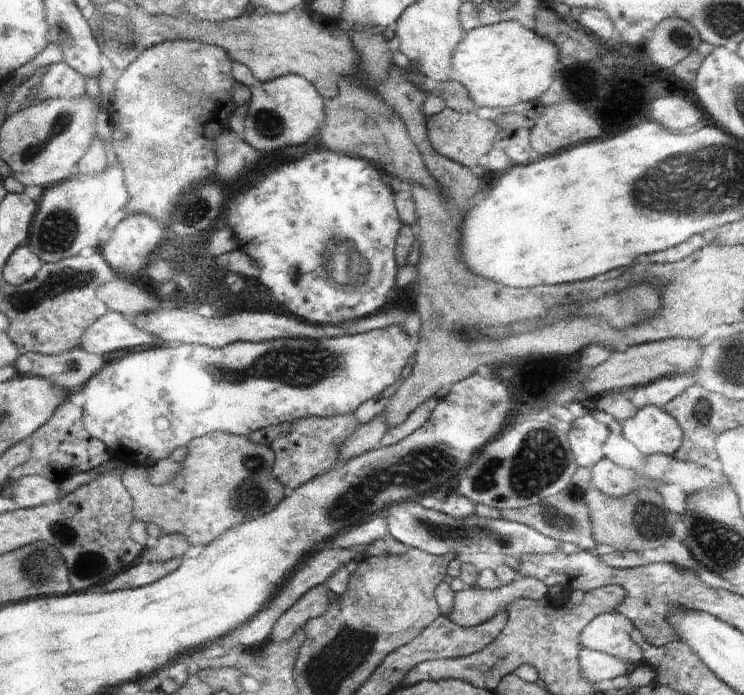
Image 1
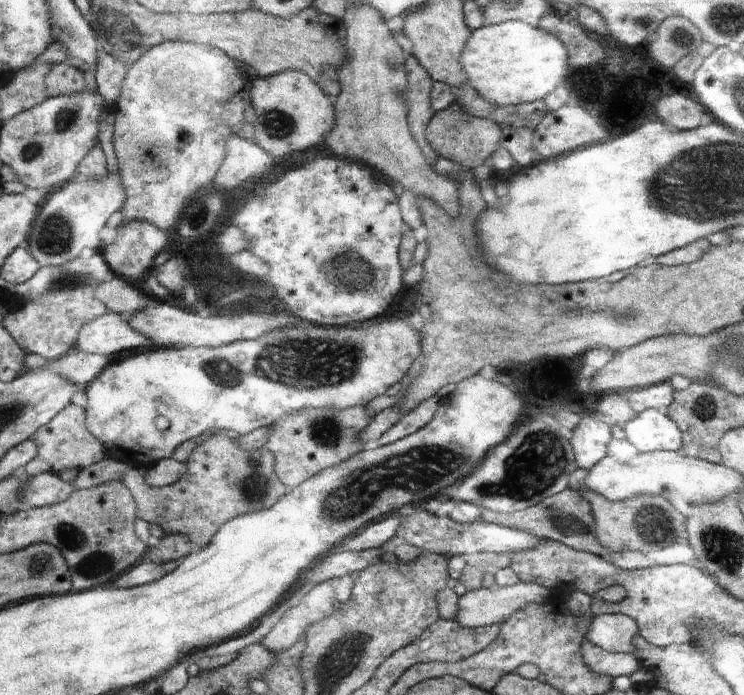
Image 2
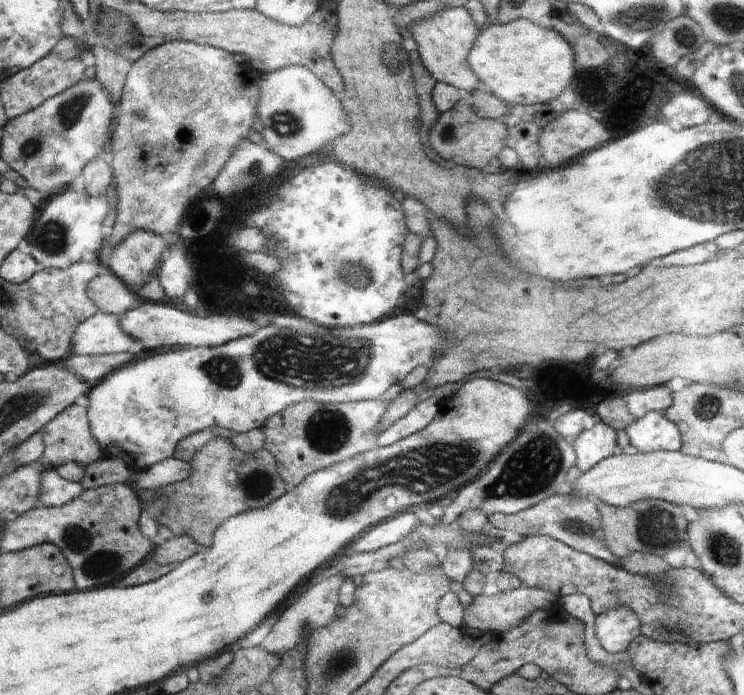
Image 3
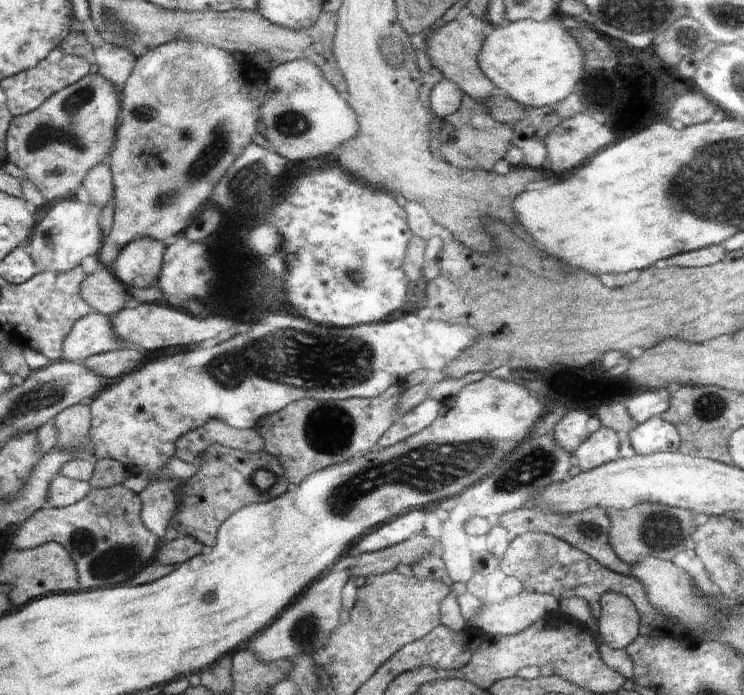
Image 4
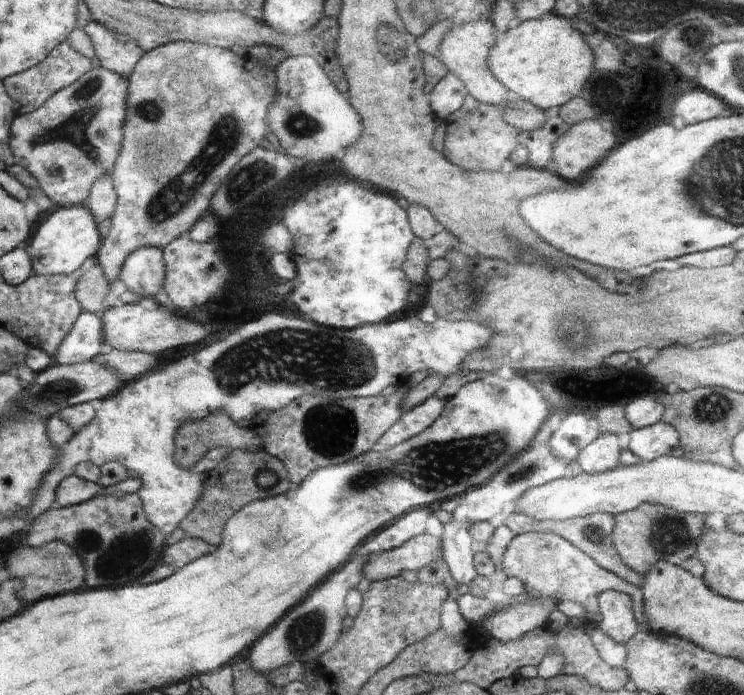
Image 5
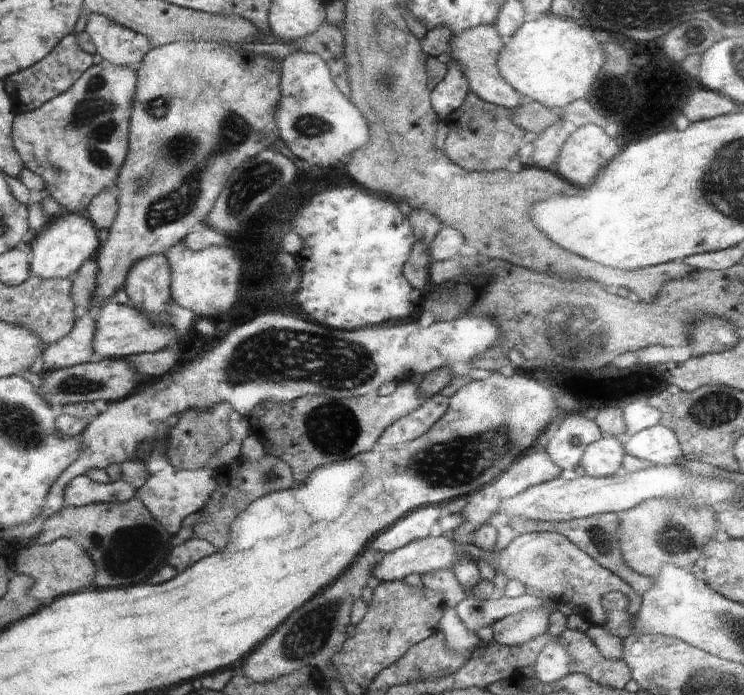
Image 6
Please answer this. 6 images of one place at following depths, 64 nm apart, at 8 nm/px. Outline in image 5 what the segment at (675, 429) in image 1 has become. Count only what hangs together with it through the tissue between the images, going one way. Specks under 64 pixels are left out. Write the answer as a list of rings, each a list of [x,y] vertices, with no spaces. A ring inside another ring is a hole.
[[[656,422],[648,428],[640,428],[630,432],[628,449],[642,461],[652,461],[658,456],[682,456],[678,432],[664,422]]]

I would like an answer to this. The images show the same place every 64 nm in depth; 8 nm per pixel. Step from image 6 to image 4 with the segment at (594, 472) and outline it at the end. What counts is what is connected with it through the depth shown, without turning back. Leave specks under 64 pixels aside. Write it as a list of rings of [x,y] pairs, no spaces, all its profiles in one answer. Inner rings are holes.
[[[609,427],[600,428],[574,450],[574,462],[581,471],[600,467],[619,457],[619,435]]]

